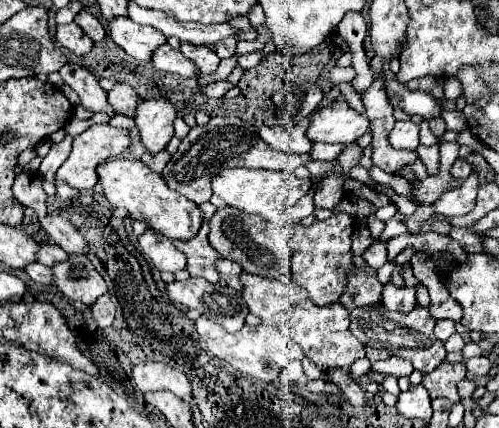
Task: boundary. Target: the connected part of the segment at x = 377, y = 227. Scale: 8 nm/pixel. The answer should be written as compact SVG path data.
M376 210L372 211L368 216L368 228L371 232L371 236L376 240L380 240L385 224L376 218L375 213Z

